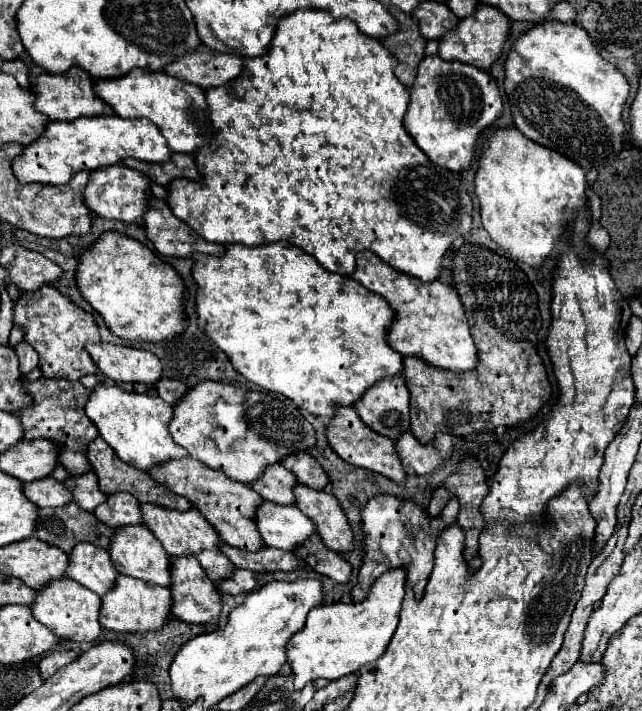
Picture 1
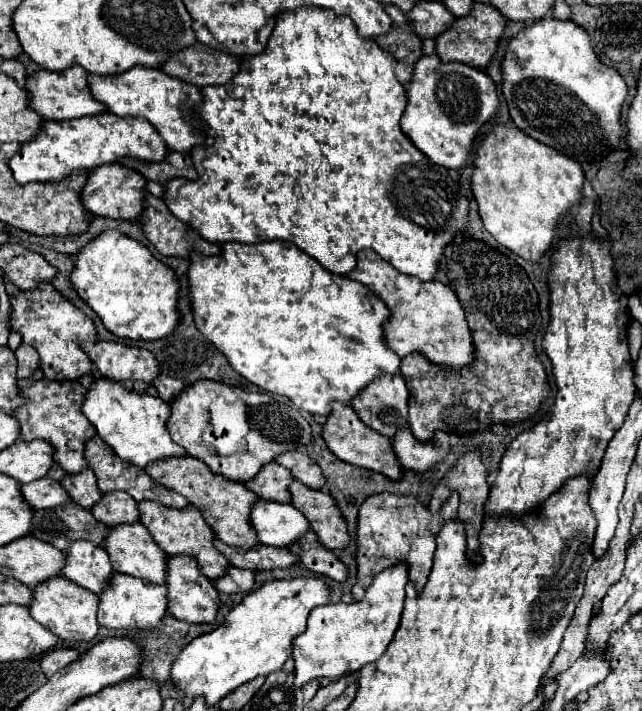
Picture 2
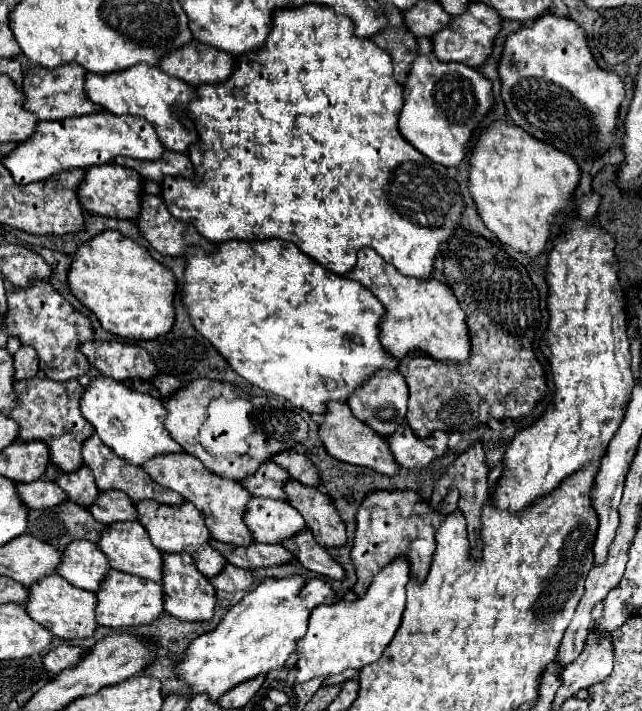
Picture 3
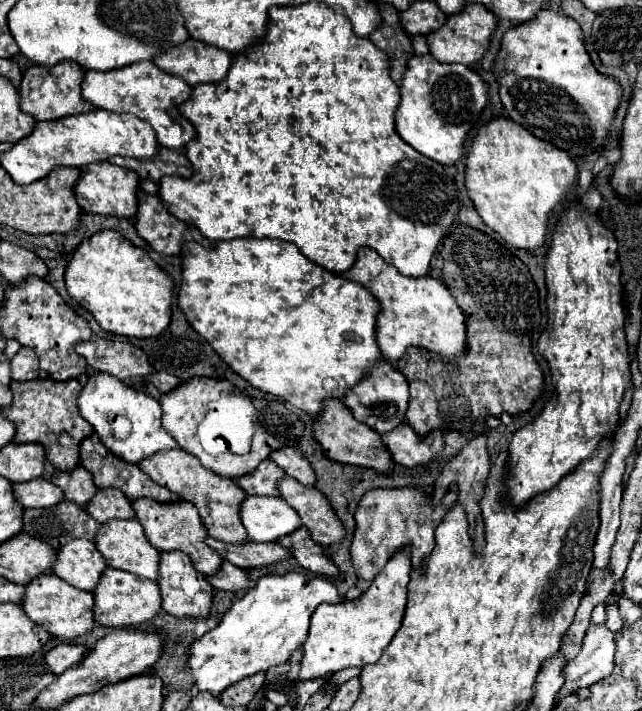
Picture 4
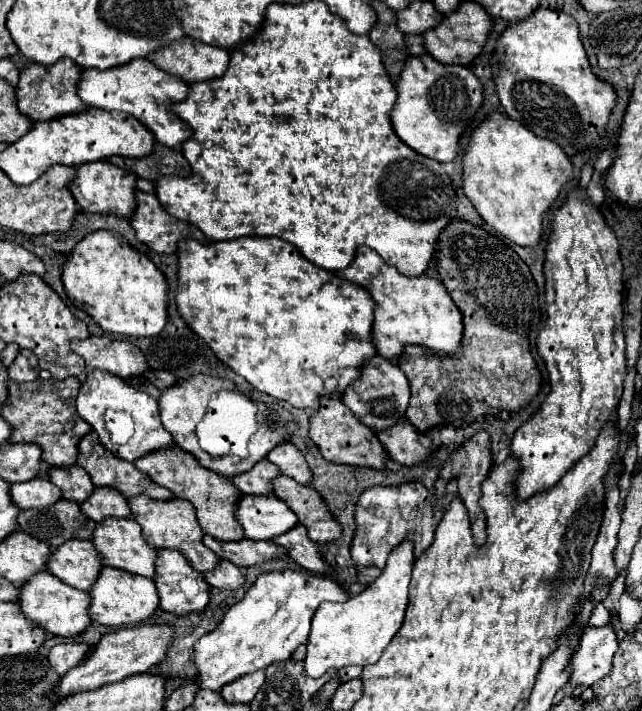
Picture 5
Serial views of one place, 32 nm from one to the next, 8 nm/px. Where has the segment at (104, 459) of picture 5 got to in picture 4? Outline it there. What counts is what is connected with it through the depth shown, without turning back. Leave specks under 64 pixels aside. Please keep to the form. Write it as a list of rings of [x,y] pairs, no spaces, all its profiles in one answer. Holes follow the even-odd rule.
[[[92,434],[90,438],[86,438],[82,444],[80,444],[80,466],[84,466],[88,472],[92,472],[94,476],[94,484],[98,488],[118,488],[122,490],[130,500],[138,500],[138,498],[152,498],[152,500],[160,500],[164,504],[170,504],[170,502],[178,502],[178,494],[170,492],[168,488],[156,484],[150,480],[148,474],[144,474],[136,464],[128,464],[126,460],[120,460],[118,456],[114,456],[102,442],[96,434]]]

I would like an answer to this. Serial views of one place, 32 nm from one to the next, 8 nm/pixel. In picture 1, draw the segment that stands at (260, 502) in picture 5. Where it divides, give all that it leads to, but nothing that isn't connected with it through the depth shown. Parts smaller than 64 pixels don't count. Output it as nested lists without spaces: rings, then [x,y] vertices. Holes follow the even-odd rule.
[[[264,502],[258,508],[256,522],[264,544],[286,552],[292,552],[312,534],[316,534],[316,526],[312,524],[312,520],[296,506],[278,506]]]

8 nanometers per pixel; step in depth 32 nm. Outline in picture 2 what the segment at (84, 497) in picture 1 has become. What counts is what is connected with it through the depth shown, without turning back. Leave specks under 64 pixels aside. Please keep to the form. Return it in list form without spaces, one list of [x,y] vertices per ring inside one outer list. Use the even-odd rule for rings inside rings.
[[[88,468],[80,474],[68,474],[60,480],[60,484],[64,484],[64,488],[68,490],[68,494],[72,496],[72,502],[80,504],[82,508],[90,510],[94,504],[98,504],[102,500],[102,492],[98,490],[96,484],[96,476],[94,472]]]

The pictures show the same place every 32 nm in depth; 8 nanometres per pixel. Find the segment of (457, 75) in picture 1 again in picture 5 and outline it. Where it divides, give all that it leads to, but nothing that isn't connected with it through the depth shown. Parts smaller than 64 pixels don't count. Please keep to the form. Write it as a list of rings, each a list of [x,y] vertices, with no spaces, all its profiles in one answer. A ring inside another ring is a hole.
[[[410,56],[396,82],[398,100],[392,110],[392,126],[398,138],[412,150],[436,162],[452,162],[460,152],[460,140],[484,102],[484,88],[470,68],[440,64],[432,56]]]

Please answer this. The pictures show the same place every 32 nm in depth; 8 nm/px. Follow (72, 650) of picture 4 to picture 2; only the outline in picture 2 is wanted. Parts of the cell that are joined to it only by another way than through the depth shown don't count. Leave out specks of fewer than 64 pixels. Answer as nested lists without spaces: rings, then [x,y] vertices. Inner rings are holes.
[[[58,648],[58,650],[48,652],[48,654],[42,658],[40,666],[42,666],[44,676],[50,678],[50,676],[56,674],[60,668],[72,664],[76,658],[78,658],[78,652],[76,652],[76,650],[72,650],[72,648]]]

